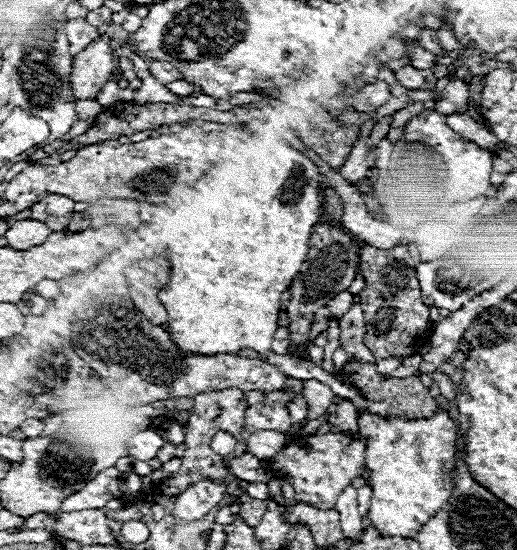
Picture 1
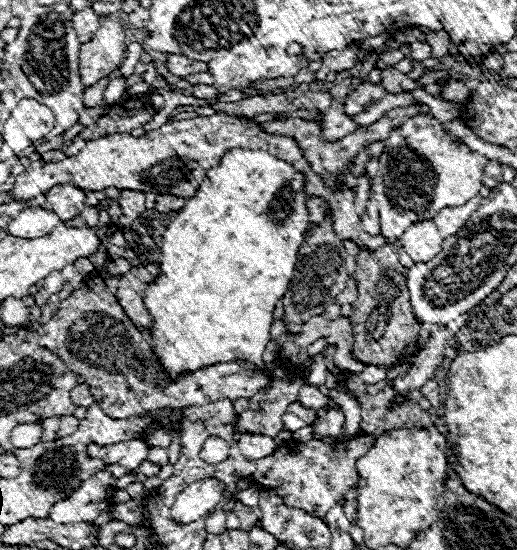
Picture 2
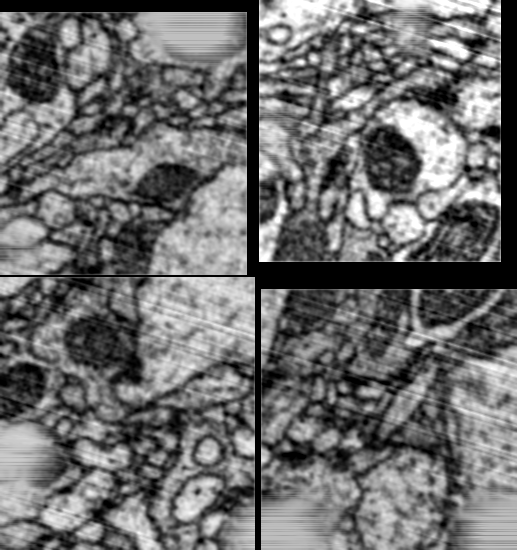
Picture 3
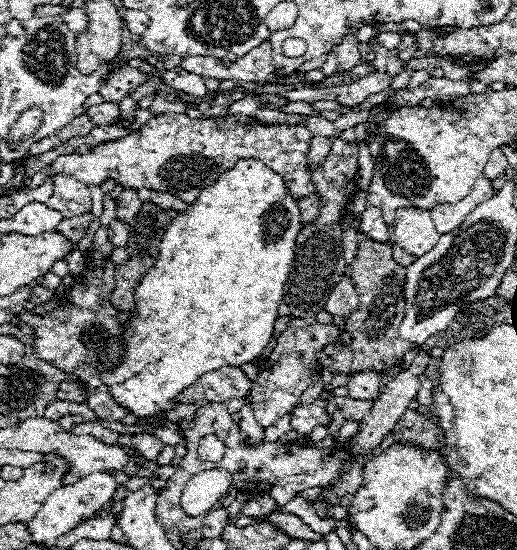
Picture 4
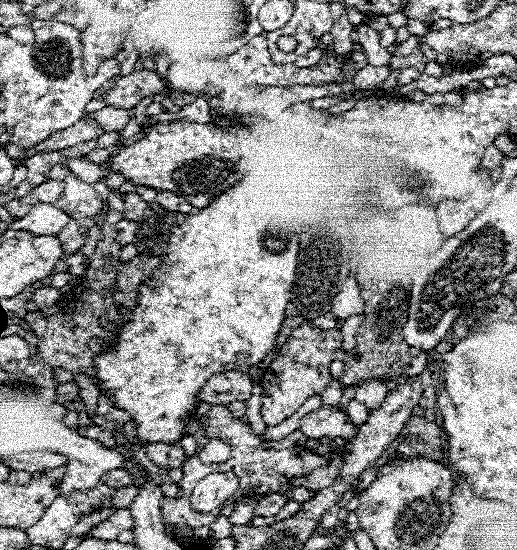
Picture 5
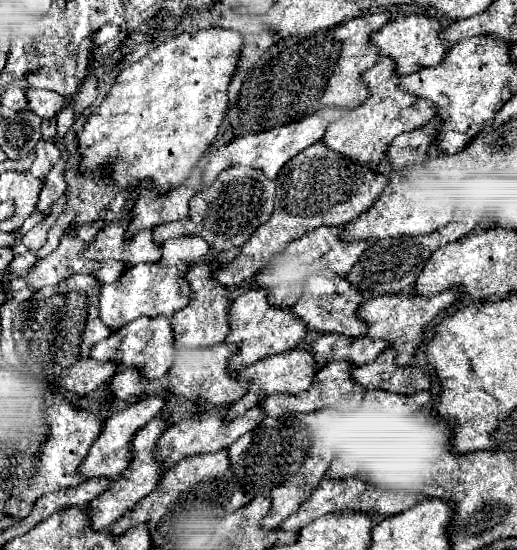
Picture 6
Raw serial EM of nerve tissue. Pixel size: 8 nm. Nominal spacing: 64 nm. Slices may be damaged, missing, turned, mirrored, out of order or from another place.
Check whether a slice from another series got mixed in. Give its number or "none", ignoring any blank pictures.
6

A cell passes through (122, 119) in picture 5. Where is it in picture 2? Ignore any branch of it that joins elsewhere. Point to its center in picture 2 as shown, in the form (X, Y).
(90, 115)

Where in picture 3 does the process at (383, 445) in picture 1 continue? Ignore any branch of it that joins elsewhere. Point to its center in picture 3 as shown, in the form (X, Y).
(403, 507)

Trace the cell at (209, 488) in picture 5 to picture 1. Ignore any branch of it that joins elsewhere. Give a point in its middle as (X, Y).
(198, 498)

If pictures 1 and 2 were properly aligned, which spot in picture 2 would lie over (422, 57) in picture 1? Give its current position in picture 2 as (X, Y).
(414, 65)

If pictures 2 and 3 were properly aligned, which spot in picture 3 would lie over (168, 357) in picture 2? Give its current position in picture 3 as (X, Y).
(164, 359)

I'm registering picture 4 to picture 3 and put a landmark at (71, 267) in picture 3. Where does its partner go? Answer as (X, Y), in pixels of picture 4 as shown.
(83, 256)

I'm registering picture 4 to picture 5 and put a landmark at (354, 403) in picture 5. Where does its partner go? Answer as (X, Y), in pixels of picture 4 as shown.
(347, 400)

